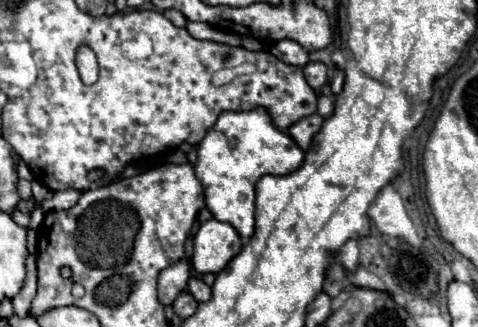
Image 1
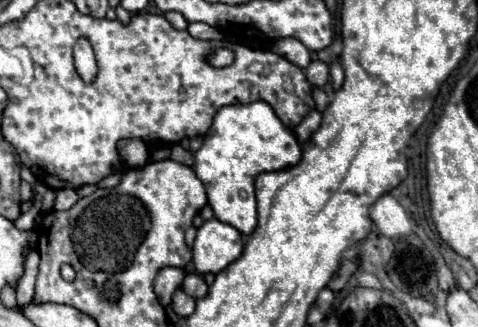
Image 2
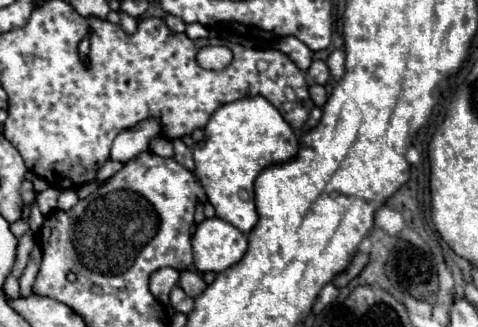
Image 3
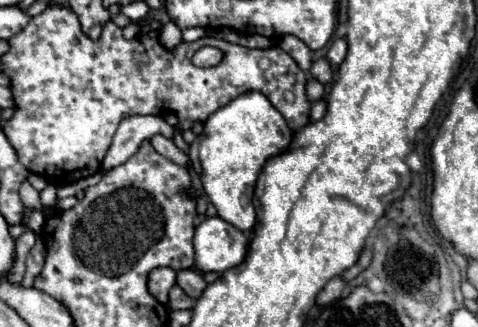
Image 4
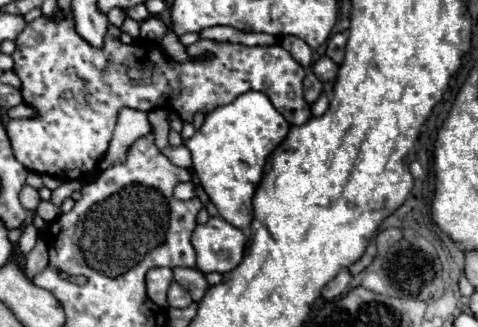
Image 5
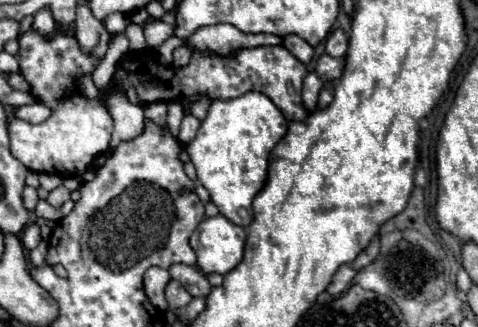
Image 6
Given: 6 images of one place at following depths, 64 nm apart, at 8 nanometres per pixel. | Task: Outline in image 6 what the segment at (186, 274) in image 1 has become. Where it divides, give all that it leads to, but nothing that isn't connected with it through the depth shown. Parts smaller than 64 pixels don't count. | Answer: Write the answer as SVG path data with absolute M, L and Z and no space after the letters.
M152 266L144 272L144 292L148 300L160 310L168 310L168 302L164 298L164 288L168 282L170 282L170 274L164 268Z

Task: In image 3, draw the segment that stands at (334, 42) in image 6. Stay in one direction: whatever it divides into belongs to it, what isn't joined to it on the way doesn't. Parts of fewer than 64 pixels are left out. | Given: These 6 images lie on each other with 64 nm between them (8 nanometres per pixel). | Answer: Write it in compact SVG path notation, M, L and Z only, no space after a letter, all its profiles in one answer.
M342 48L332 50L326 62L328 62L328 68L330 68L330 72L332 72L332 78L334 78L334 80L340 80L342 74L344 74L344 50L342 50Z

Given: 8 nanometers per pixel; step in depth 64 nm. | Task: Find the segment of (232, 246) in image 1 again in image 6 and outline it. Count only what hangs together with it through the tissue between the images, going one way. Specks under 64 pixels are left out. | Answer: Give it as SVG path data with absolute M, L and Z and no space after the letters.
M218 214L196 226L190 236L190 246L196 252L198 268L204 274L226 274L242 260L244 240L244 228Z

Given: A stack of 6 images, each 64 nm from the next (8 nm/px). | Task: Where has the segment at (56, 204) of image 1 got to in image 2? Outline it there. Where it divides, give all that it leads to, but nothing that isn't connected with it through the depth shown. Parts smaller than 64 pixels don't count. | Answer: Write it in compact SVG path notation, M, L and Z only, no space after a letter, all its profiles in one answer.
M58 190L54 210L68 210L76 204L76 200L78 200L78 194L74 190Z

